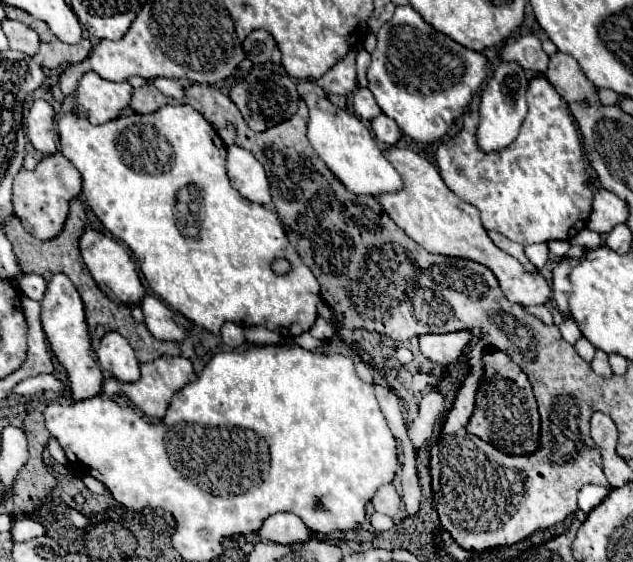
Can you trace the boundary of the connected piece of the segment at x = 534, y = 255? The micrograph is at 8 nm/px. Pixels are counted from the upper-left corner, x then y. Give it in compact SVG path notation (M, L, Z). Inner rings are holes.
M537 243L537 245L527 245L527 247L525 247L527 259L529 259L537 269L541 269L541 267L545 265L547 253L549 253L549 249L547 249L545 243Z

